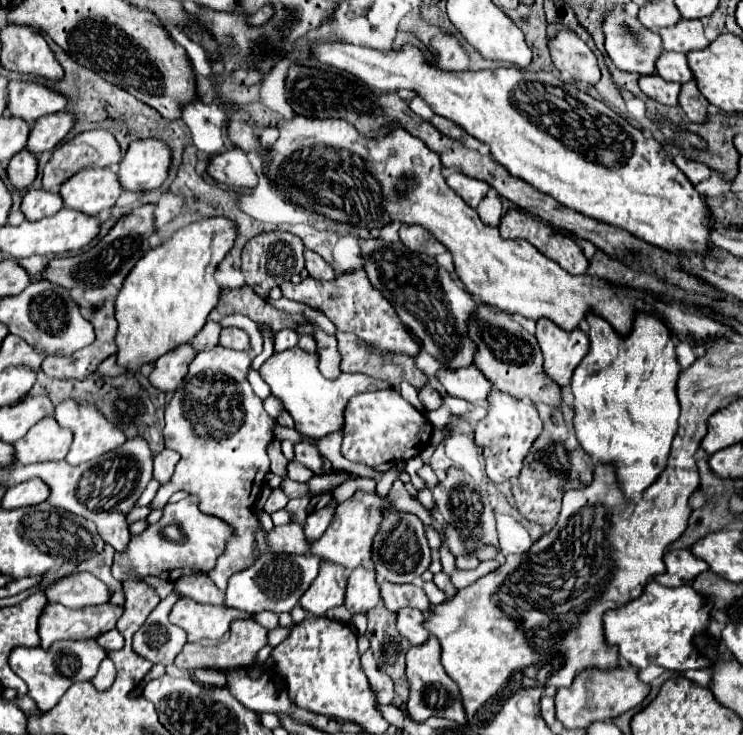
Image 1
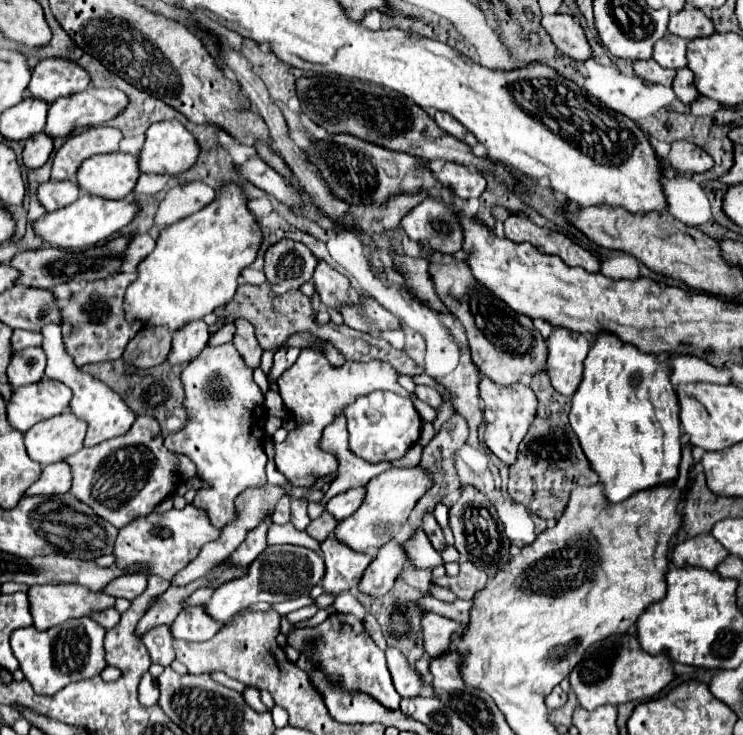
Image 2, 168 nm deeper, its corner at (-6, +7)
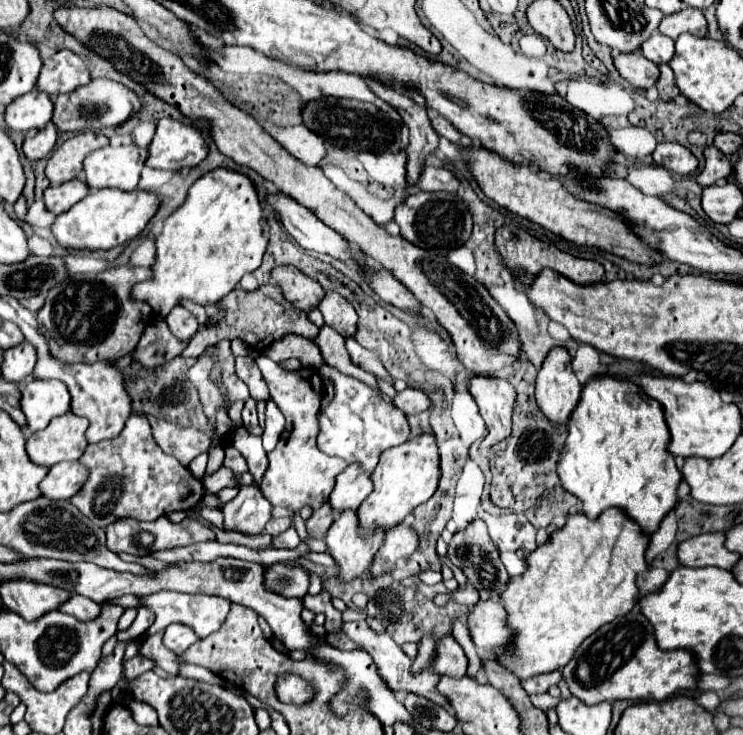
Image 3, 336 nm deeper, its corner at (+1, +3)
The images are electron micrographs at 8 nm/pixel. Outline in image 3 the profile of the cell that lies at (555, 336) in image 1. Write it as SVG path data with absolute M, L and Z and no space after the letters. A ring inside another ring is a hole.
M554 346L542 362L536 378L536 400L540 410L548 420L560 424L568 422L582 392L582 384L570 362L572 358L568 350L564 346Z

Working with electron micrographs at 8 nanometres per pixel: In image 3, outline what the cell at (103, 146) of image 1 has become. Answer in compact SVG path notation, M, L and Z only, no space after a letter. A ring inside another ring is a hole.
M92 130L68 138L62 146L58 146L52 152L46 164L46 176L50 184L62 184L78 178L82 172L82 160L94 150L104 148L108 144L110 140L102 132L92 132Z

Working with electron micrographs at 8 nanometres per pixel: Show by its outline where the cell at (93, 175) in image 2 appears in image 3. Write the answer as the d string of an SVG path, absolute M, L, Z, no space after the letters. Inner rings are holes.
M134 144L100 148L84 160L86 184L94 190L118 188L122 192L130 192L140 180L146 158L148 150Z

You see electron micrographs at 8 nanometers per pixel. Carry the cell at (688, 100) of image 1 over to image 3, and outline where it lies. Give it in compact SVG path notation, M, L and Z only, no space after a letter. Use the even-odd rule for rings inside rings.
M660 64L660 80L656 82L656 88L662 100L674 100L680 94L678 86L674 84L674 72L668 64Z

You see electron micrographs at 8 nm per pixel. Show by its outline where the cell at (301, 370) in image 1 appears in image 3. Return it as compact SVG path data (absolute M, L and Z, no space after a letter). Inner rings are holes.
M260 356L256 364L262 370L272 400L276 402L276 406L286 418L286 428L280 436L280 442L272 452L268 452L270 464L262 476L260 488L264 496L272 500L274 506L286 506L296 512L304 504L310 504L312 508L320 508L330 498L330 492L336 484L336 476L348 466L344 464L344 460L324 454L316 444L318 430L320 430L318 408L322 398L320 386L316 386L316 382L320 382L320 378L314 376L314 380L310 382L310 378L302 378L302 372L288 372L268 356Z

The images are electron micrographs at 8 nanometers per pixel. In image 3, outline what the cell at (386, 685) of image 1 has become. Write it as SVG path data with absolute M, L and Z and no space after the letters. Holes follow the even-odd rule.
M344 622L342 624L342 632L360 646L360 650L368 652L378 668L378 674L382 676L384 684L396 694L396 692L412 692L412 694L418 694L418 696L424 696L444 708L448 708L448 702L444 702L444 698L440 696L440 692L436 690L436 680L440 676L436 676L436 672L432 672L430 668L426 668L424 672L412 672L412 660L402 652L402 648L388 636L388 634L376 634L374 630L368 628L366 622Z

